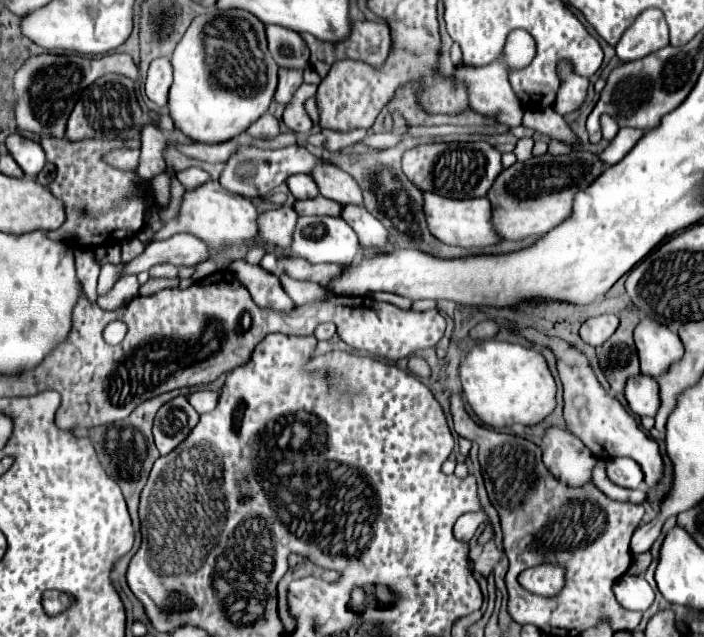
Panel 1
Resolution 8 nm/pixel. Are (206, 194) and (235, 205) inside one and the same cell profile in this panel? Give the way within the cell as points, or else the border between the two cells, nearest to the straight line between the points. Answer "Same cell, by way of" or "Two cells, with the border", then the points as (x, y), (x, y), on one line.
Same cell, by way of (221, 198)

